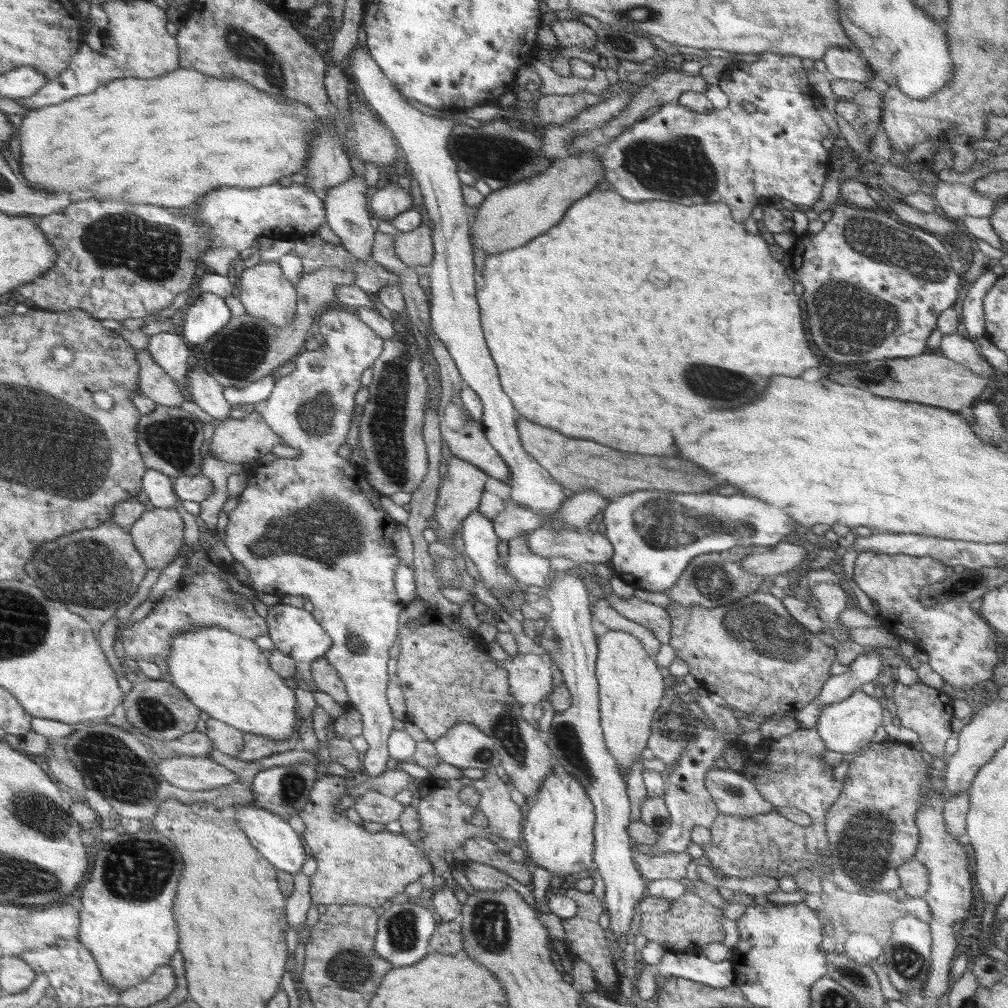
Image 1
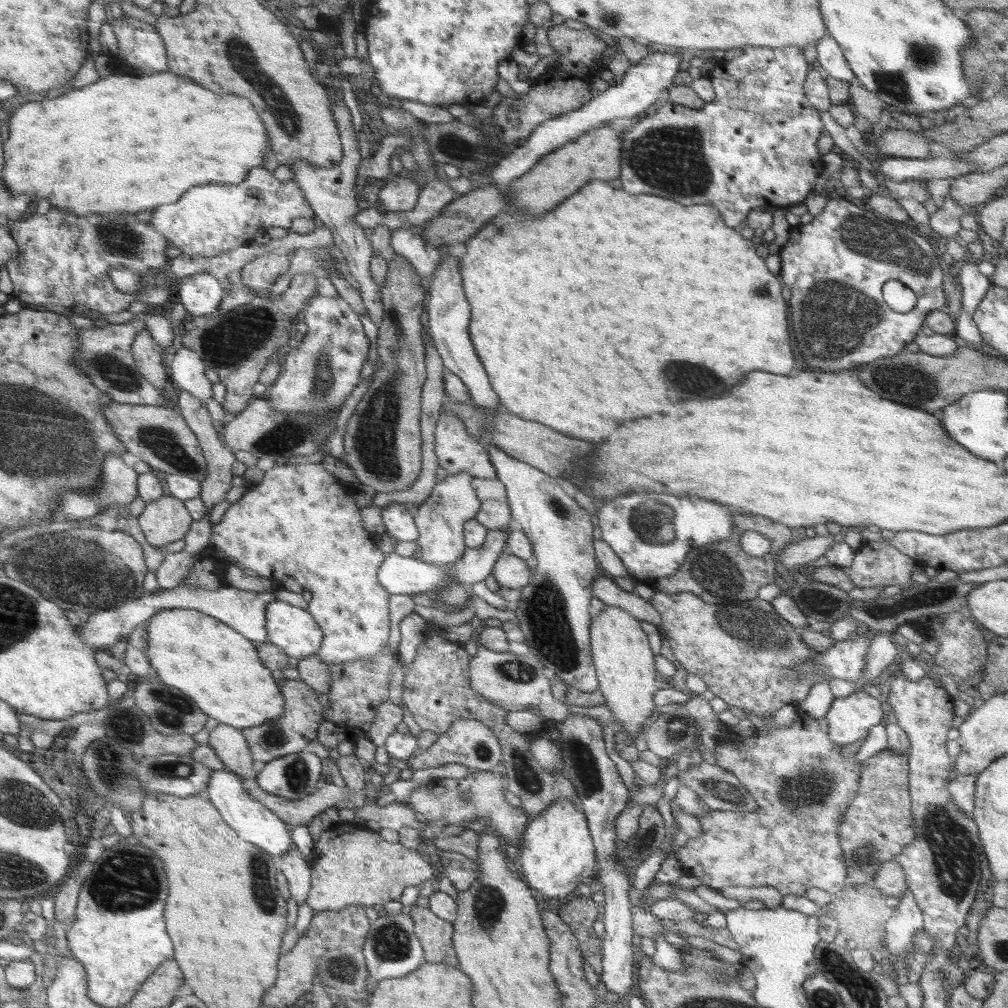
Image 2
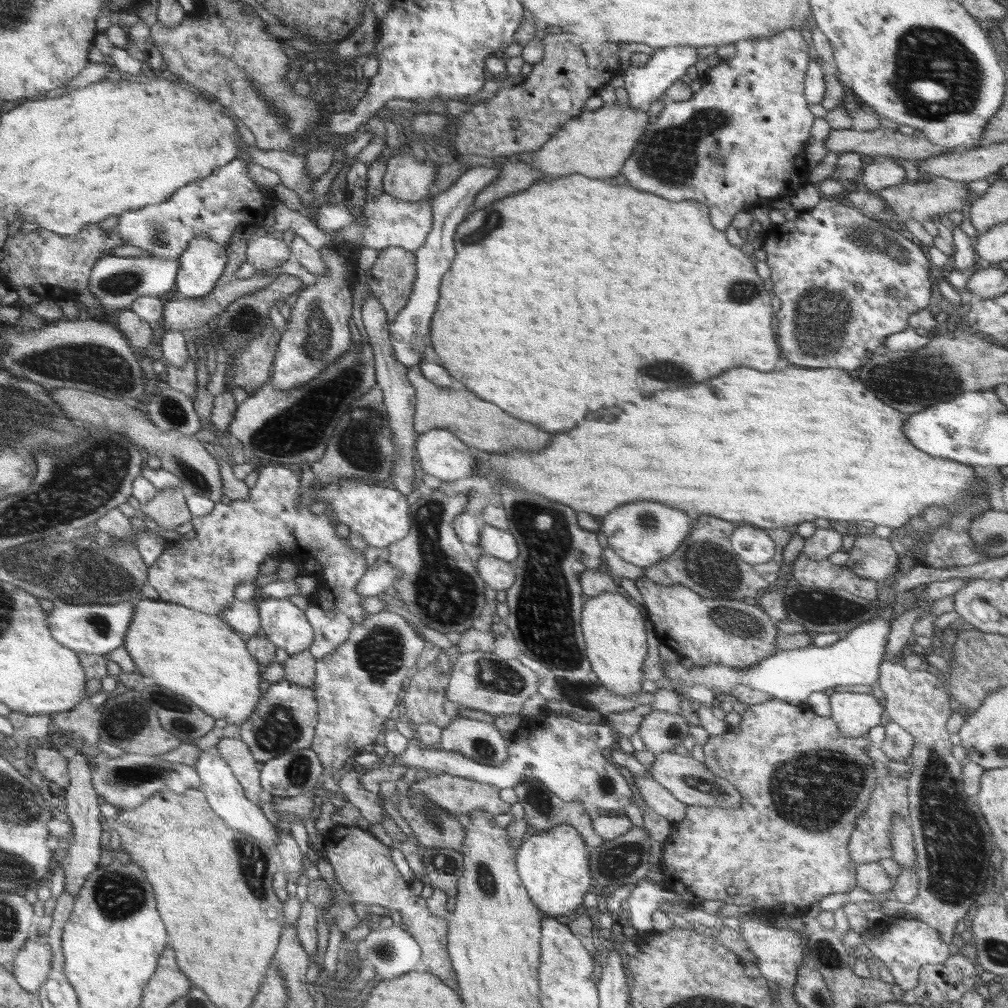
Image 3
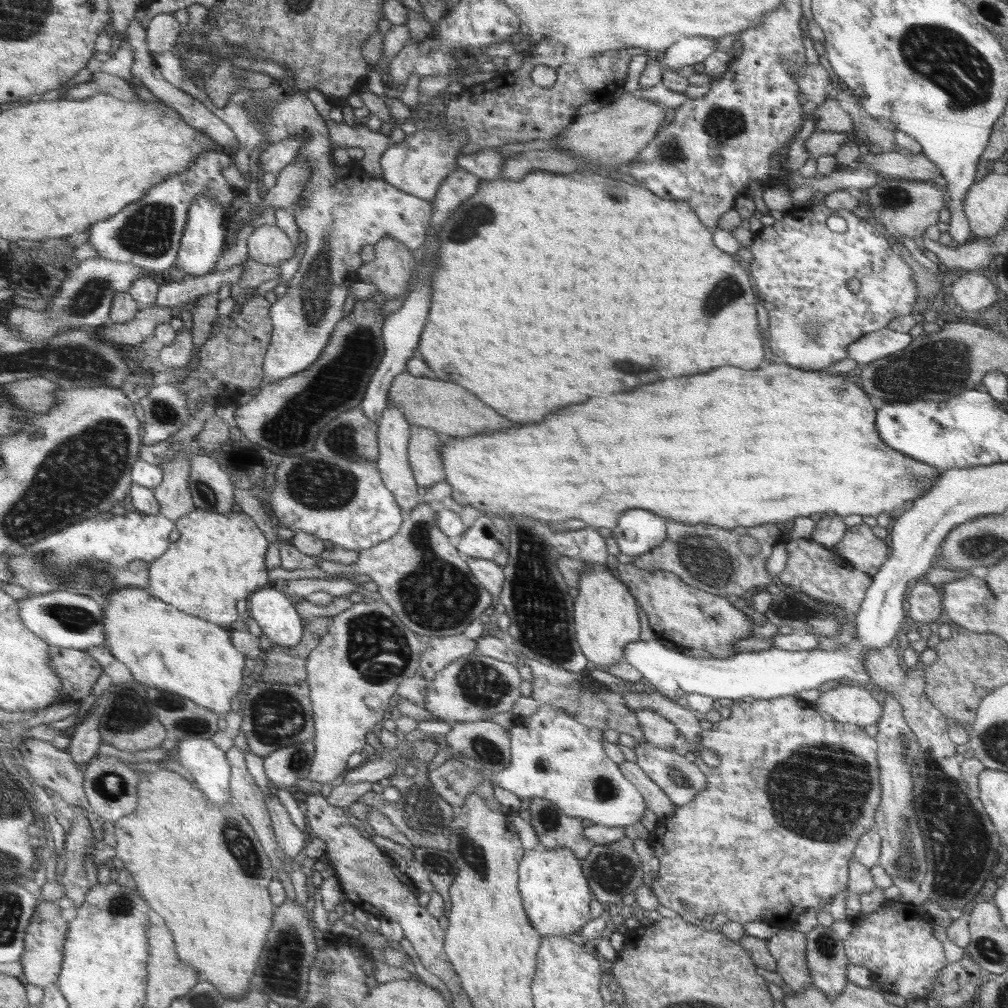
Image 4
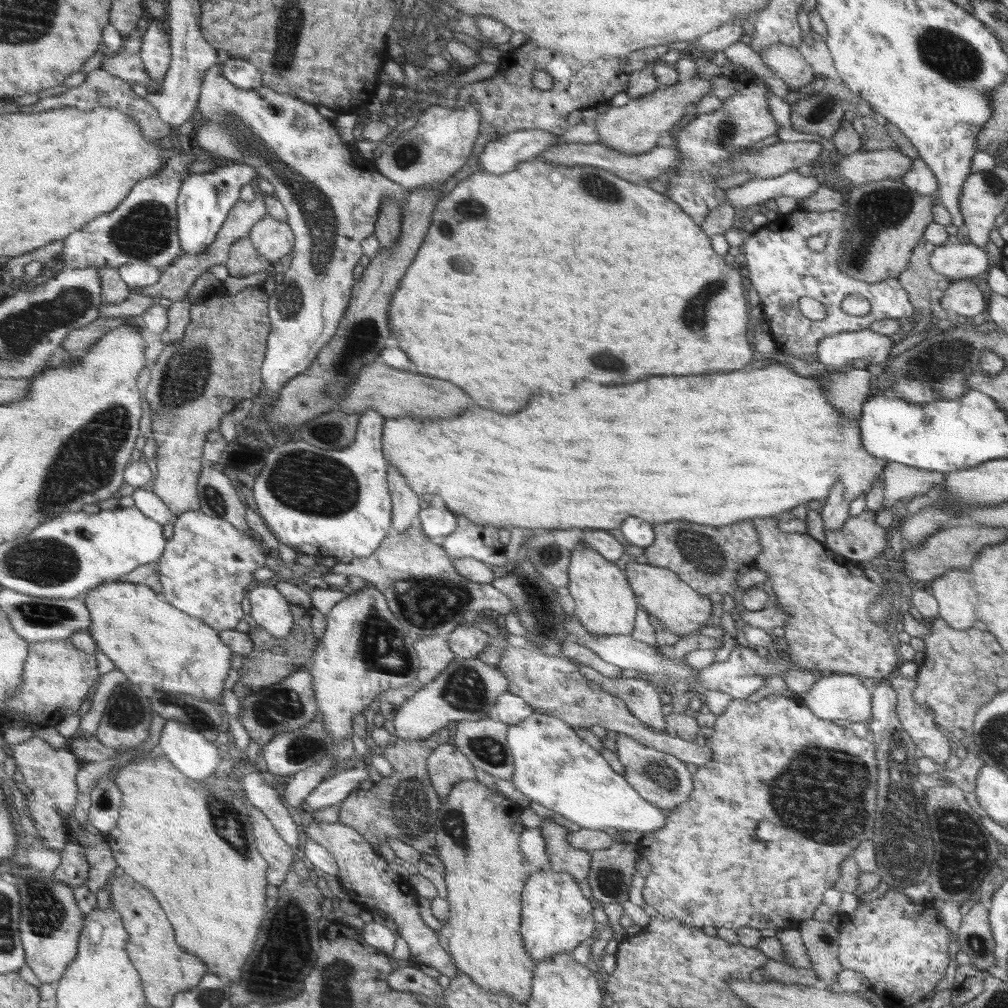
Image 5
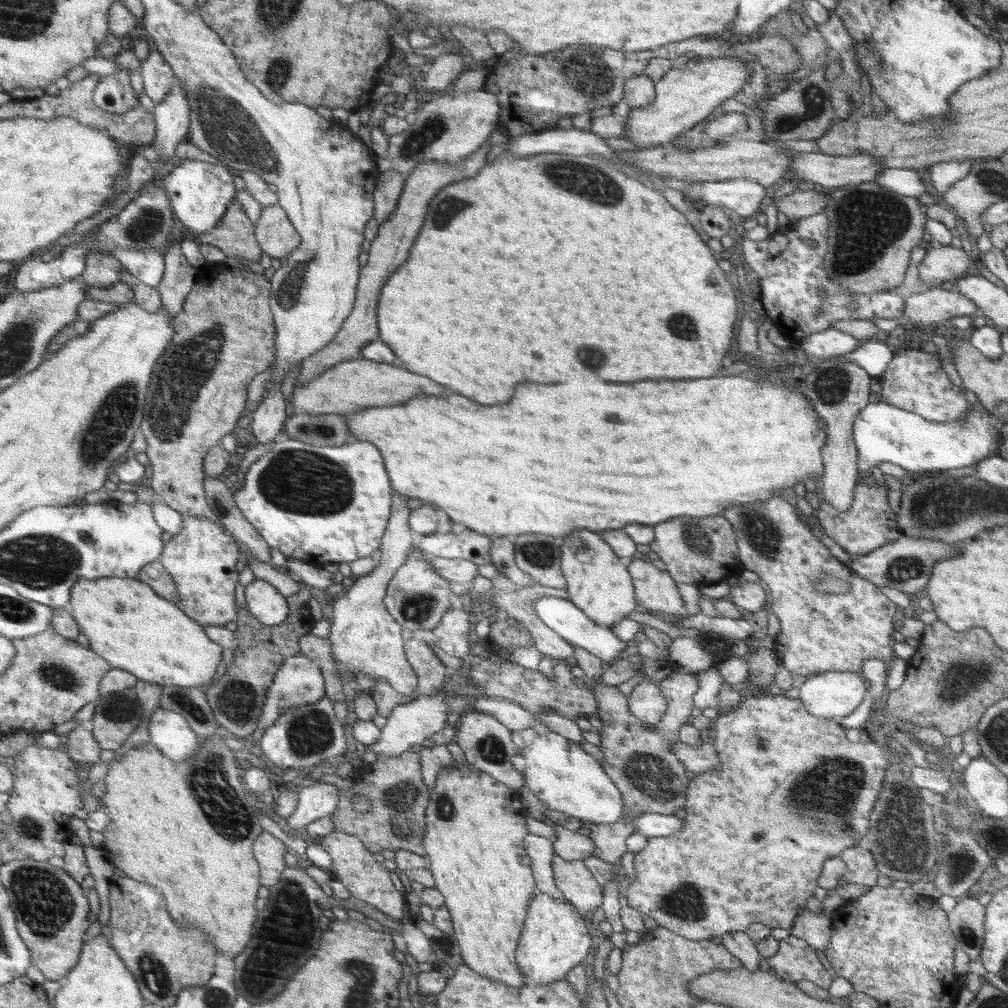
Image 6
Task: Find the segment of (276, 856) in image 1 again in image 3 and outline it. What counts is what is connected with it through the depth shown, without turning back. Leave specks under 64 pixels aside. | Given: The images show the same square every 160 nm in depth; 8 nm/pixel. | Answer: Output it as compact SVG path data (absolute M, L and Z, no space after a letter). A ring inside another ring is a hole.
M216 748L202 751L198 755L193 767L201 780L200 790L205 793L213 811L218 813L222 821L230 825L230 828L234 828L234 830L240 832L246 832L246 834L250 834L250 836L260 840L264 844L270 844L271 847L276 846L276 842L280 839L280 832L276 832L272 828L272 824L262 814L260 806L248 799L245 795L245 789L241 787L241 783L236 775L232 776L233 769L230 768L230 764L222 758Z

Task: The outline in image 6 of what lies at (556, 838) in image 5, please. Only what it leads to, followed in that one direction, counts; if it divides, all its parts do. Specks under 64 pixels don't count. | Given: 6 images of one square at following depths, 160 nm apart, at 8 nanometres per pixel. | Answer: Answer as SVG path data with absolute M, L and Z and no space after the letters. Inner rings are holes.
M554 854L551 862L556 887L577 910L592 915L602 904L602 890L582 861L566 861Z

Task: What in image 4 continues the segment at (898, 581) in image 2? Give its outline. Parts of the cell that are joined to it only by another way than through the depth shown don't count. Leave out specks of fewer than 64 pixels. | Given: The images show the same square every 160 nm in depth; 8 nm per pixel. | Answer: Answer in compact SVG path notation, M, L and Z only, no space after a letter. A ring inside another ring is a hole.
M862 521L858 526L848 527L842 540L839 540L834 548L847 558L854 568L873 576L888 560L890 547L872 533L869 524Z

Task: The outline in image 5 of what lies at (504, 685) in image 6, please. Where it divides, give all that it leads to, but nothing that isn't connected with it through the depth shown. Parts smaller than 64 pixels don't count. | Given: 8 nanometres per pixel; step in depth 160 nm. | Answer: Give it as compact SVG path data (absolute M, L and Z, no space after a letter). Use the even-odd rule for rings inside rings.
M508 645L507 653L501 655L500 662L495 667L502 670L509 680L507 692L522 697L533 708L533 712L556 716L574 728L600 726L615 730L617 733L631 736L633 740L649 745L650 749L670 753L700 768L712 760L713 751L708 744L701 746L693 741L684 740L671 731L652 730L628 710L623 700L603 691L594 681L580 675L578 662L564 655L547 655L538 648L523 649Z

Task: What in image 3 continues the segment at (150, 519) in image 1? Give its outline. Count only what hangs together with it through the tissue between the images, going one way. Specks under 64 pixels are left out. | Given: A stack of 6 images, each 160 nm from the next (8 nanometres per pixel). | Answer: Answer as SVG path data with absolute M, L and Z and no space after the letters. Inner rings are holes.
M166 488L144 504L140 511L148 514L158 528L172 531L181 524L190 522L190 510L180 488Z

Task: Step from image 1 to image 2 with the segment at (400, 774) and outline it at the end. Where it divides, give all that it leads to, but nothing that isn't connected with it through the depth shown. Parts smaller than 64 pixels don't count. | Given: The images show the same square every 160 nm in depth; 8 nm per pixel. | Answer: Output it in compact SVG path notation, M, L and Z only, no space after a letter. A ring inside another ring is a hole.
M330 783L300 800L288 800L266 792L260 787L250 790L250 792L254 800L265 804L266 808L277 813L282 821L286 821L286 824L290 824L293 828L298 825L307 826L320 812L324 812L340 802L354 802L360 806L370 798L375 798L379 791L370 784L367 784L365 790L352 790L347 786L338 787L334 783Z

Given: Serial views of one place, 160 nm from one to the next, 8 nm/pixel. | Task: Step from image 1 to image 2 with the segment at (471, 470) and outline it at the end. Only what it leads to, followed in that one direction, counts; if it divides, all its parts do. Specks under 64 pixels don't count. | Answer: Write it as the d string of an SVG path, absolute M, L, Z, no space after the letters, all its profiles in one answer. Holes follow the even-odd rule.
M466 472L448 475L434 486L431 495L416 508L413 520L420 530L420 536L416 539L420 550L413 556L416 560L434 566L449 566L462 558L468 548L465 544L465 523L474 519L481 510L481 500L477 497L473 480L474 477Z

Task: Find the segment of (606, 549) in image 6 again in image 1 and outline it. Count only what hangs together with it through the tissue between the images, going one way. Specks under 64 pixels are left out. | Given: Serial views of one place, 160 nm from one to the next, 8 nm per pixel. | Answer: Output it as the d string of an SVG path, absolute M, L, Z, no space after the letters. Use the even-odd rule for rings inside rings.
M608 629L599 641L601 650L598 651L597 683L601 684L601 727L605 729L607 747L615 761L623 768L622 772L629 773L629 768L642 759L640 754L646 748L646 740L650 736L650 726L653 726L654 712L660 709L660 700L664 696L663 674L658 672L654 660L644 652L642 640L632 633Z

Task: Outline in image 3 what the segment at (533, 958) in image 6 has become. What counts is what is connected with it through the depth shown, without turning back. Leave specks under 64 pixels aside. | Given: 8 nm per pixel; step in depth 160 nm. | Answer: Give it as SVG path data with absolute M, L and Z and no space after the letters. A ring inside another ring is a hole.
M560 825L550 831L542 833L529 832L518 850L518 872L521 873L522 881L525 882L525 888L530 894L531 900L542 909L546 916L568 916L582 904L584 894L592 886L592 880L588 874L588 852L586 852L586 842L582 841L582 834L570 825Z

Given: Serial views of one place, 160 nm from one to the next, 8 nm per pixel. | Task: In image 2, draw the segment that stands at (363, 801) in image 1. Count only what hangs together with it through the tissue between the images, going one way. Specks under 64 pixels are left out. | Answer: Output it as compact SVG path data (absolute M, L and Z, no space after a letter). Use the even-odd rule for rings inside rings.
M370 798L364 804L358 806L357 816L370 822L375 828L388 828L399 832L404 827L420 829L421 819L408 805L400 805L397 802L387 806L378 806L375 798Z

